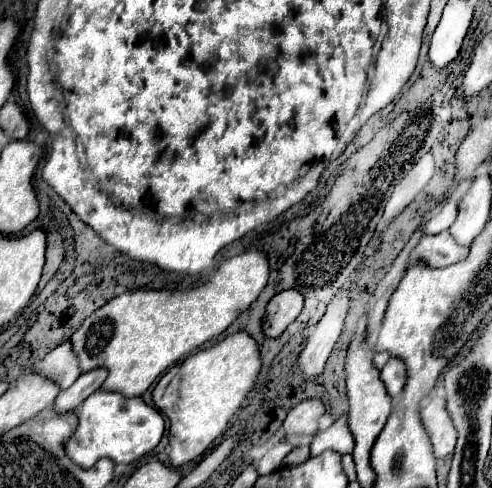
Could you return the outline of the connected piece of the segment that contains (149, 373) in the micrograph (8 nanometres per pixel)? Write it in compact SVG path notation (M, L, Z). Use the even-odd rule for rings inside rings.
M248 250L224 260L216 274L202 286L190 290L124 292L90 314L70 338L76 356L80 356L80 368L88 372L104 366L110 374L102 390L140 396L172 364L204 342L220 336L240 316L240 312L248 310L264 290L268 276L268 254Z

